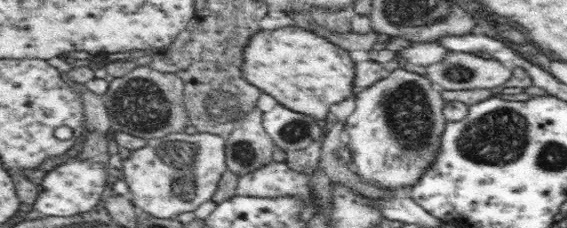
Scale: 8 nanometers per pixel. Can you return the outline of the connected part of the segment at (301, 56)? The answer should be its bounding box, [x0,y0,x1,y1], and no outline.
[245,24,356,124]

